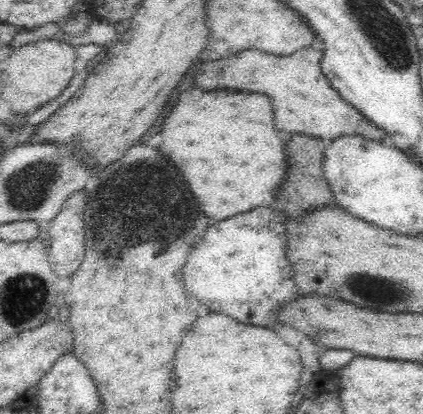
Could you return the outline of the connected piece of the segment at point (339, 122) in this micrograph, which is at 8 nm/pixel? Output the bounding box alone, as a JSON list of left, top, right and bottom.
[194,46,391,144]

